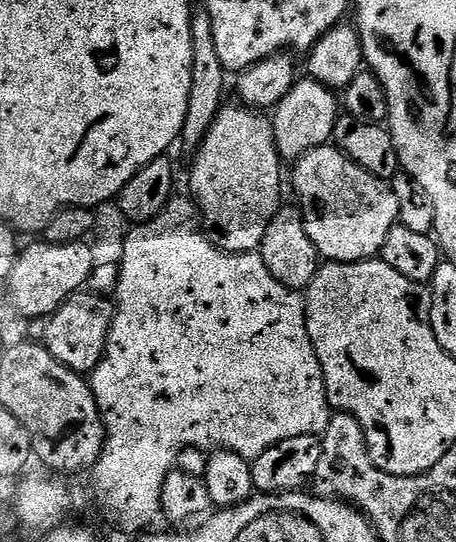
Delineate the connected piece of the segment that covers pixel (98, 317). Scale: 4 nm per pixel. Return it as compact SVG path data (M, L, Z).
M80 290L70 296L47 321L45 346L57 362L80 374L90 374L107 351L107 339L115 317L114 303L106 296L96 296L90 290Z

